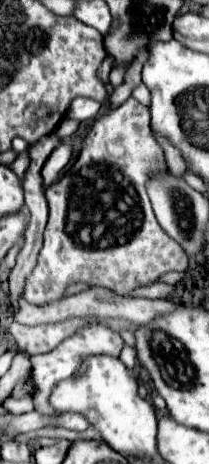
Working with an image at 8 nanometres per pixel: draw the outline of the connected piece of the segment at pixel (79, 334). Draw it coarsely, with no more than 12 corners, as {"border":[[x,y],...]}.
{"border":[[86,324],[54,352],[32,356],[36,410],[50,410],[54,382],[90,354],[118,356],[124,340],[104,324]]}

